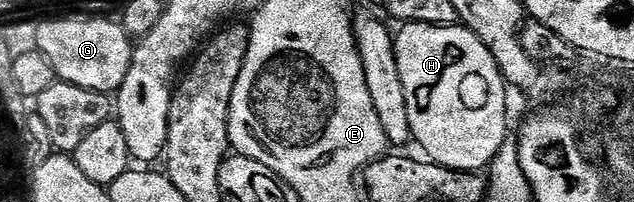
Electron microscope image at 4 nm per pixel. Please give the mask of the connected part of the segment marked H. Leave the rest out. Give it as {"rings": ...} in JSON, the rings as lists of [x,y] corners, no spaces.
{"rings":[[[405,23],[394,35],[394,46],[398,57],[398,73],[402,76],[402,90],[406,92],[406,110],[410,113],[410,129],[415,146],[420,146],[425,151],[427,158],[440,167],[451,171],[471,171],[473,173],[483,172],[494,161],[498,149],[502,149],[504,140],[509,138],[508,131],[508,91],[504,81],[504,75],[498,69],[490,49],[482,45],[482,41],[469,27],[453,25],[450,27],[435,27],[425,23]]]}

